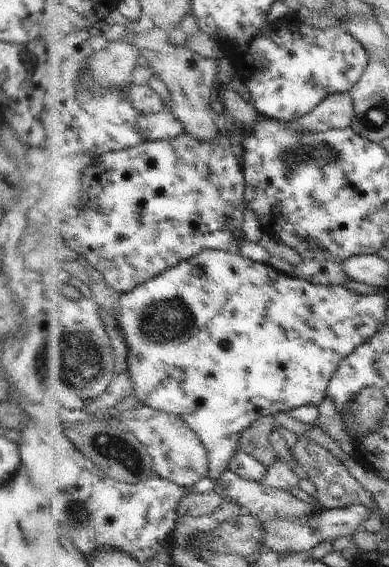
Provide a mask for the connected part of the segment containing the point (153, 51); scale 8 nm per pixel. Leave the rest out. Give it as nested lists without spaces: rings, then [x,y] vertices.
[[[114,24],[102,27],[106,37],[110,42],[128,41],[141,47],[143,55],[150,61],[150,65],[163,78],[171,91],[171,101],[169,110],[181,119],[187,131],[192,135],[198,136],[201,140],[211,140],[219,138],[222,134],[218,128],[218,124],[212,114],[212,95],[214,95],[214,87],[216,87],[218,71],[220,71],[220,60],[216,58],[207,58],[190,46],[180,47],[176,43],[172,43],[169,37],[169,30],[158,25],[151,25],[148,32],[142,33],[138,38],[134,38],[131,30],[124,25]]]

